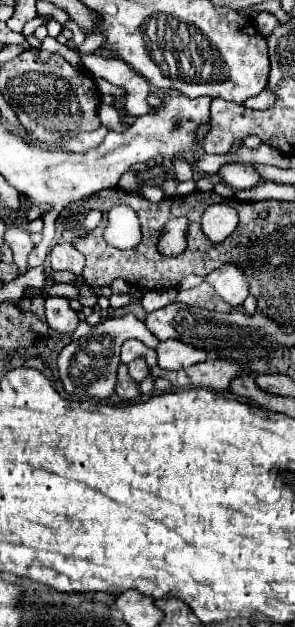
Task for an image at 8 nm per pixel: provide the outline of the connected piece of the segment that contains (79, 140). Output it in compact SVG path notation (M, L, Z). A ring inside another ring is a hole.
M101 126L95 132L81 132L75 138L59 140L57 146L63 148L63 150L69 150L69 152L83 152L85 154L87 150L91 150L95 146L101 146L101 142L107 136L107 132L109 132L109 128L107 126Z

